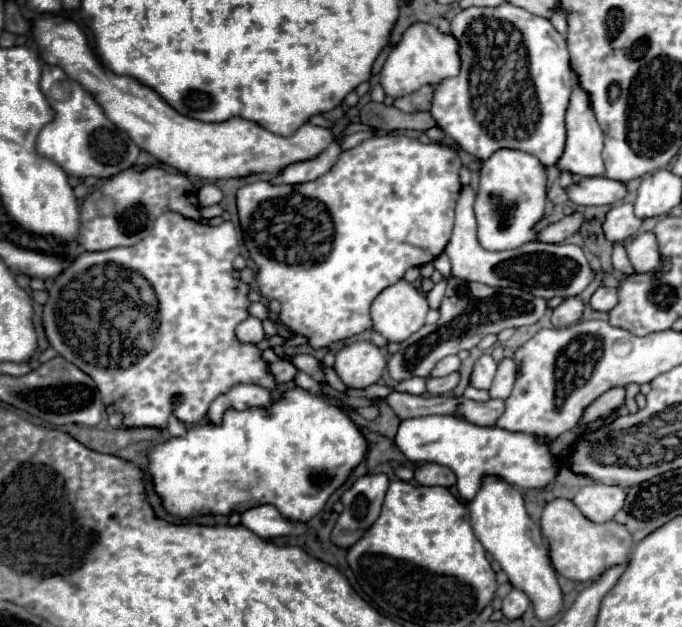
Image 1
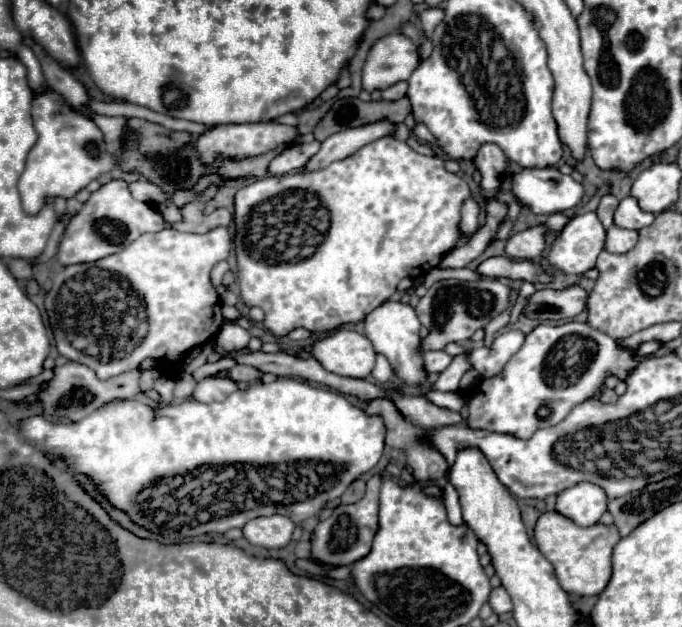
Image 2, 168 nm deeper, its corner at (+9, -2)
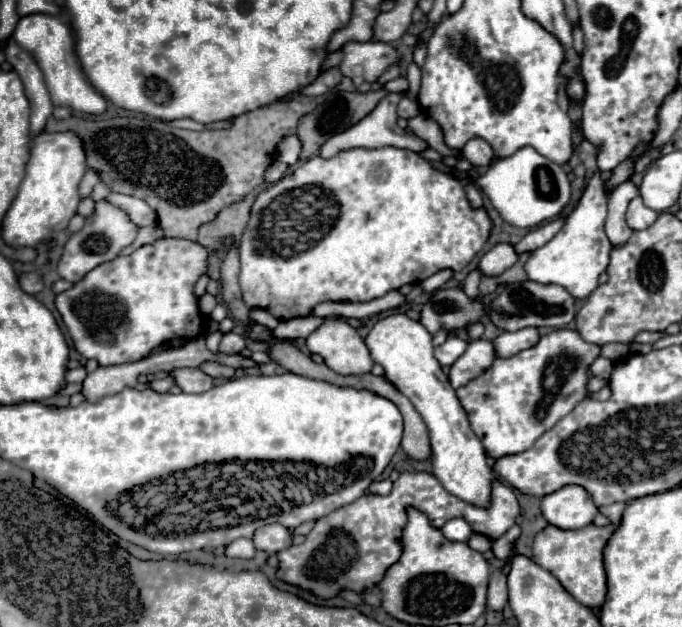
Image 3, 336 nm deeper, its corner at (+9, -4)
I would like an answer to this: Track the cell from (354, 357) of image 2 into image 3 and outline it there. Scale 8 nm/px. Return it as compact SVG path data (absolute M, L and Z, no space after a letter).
M326 318L326 322L306 338L306 346L312 354L320 354L328 368L344 376L368 374L374 366L364 340L352 326L336 318Z

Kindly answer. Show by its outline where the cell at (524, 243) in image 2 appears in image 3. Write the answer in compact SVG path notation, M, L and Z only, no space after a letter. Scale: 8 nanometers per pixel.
M502 242L502 244L496 244L492 250L488 250L482 256L478 268L482 270L484 276L498 276L510 266L514 266L516 260L518 260L518 252L514 250L514 246Z

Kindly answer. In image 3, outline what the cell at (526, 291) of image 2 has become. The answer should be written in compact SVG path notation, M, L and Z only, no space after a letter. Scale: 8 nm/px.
M594 174L588 180L588 186L578 206L566 218L562 230L548 244L534 250L532 256L528 258L524 270L530 280L538 284L558 284L566 288L574 298L586 298L598 286L598 276L606 270L610 260L610 250L612 250L604 234L606 200L608 196L604 194L600 174Z

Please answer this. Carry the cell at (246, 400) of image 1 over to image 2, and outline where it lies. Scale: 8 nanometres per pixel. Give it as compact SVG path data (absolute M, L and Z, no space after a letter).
M208 376L200 380L192 392L192 398L198 402L212 402L212 400L224 400L228 394L238 390L238 386L228 380L228 378L218 378L218 376Z

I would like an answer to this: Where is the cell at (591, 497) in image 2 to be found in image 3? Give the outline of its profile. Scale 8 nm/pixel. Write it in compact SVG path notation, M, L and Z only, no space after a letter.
M564 486L542 498L542 514L548 524L562 530L578 530L592 524L598 506L582 486Z

